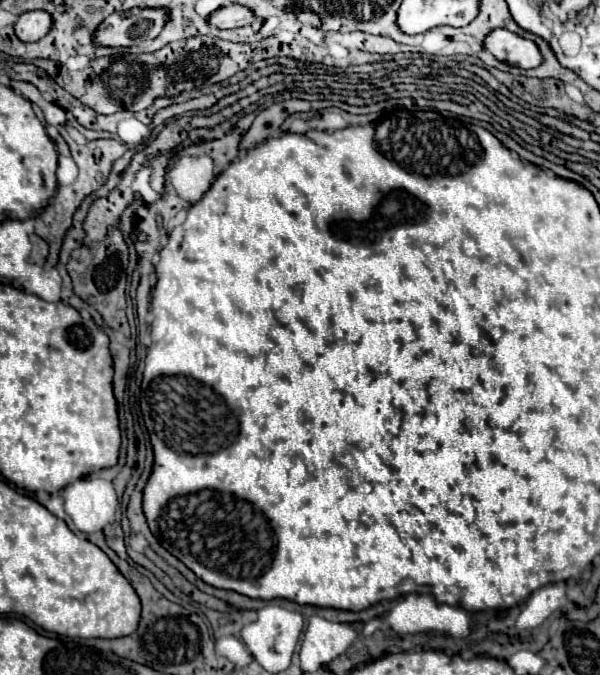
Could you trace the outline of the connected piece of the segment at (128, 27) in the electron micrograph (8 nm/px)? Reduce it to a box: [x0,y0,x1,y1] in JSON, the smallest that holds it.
[95,7,169,47]

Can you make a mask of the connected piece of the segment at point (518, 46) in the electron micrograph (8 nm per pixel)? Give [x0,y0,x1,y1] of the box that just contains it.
[485,29,543,69]

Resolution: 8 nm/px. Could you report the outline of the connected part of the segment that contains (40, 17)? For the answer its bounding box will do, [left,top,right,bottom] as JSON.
[15,11,51,41]

